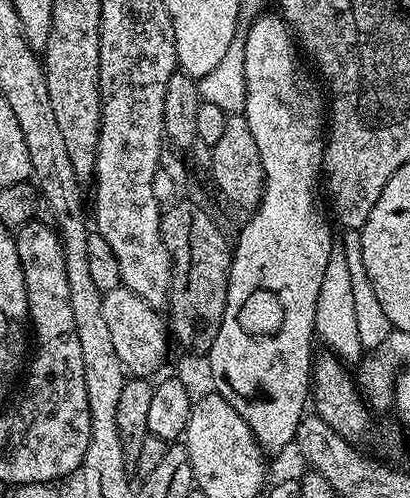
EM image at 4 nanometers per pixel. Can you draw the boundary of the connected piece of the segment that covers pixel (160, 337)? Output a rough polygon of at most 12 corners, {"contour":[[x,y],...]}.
{"contour":[[122,287],[103,294],[115,355],[149,379],[169,353],[166,318]]}

